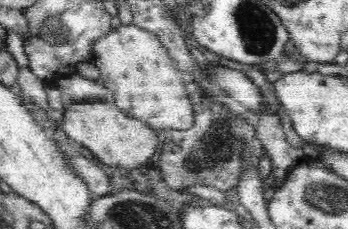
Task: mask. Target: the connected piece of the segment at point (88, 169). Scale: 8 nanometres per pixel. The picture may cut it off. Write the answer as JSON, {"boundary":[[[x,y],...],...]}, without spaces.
{"boundary":[[[69,151],[67,157],[71,161],[73,169],[80,174],[81,180],[89,186],[89,193],[92,193],[93,199],[107,196],[113,192],[113,190],[109,190],[109,178],[103,172],[107,169],[100,162],[75,154],[73,151]]]}

